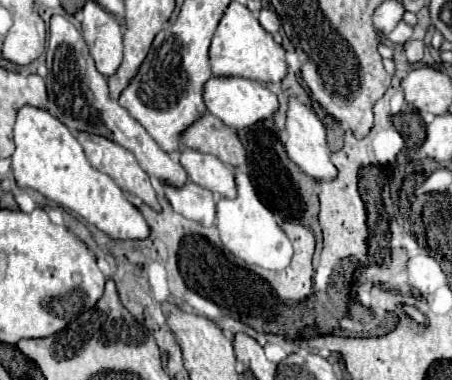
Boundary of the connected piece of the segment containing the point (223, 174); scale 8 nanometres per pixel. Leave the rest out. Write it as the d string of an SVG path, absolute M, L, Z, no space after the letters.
M181 147L179 163L187 171L187 179L213 191L219 197L233 199L235 197L235 181L233 169L221 163L215 155L207 155L189 147Z

